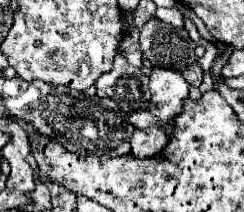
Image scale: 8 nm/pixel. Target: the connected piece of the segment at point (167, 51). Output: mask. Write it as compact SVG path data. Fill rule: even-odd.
M150 19L142 31L140 31L140 47L144 57L154 65L154 67L164 67L164 69L172 69L172 71L182 71L190 65L194 65L198 61L194 49L196 43L188 37L186 29L182 27L168 27L166 23L160 23L158 19Z

